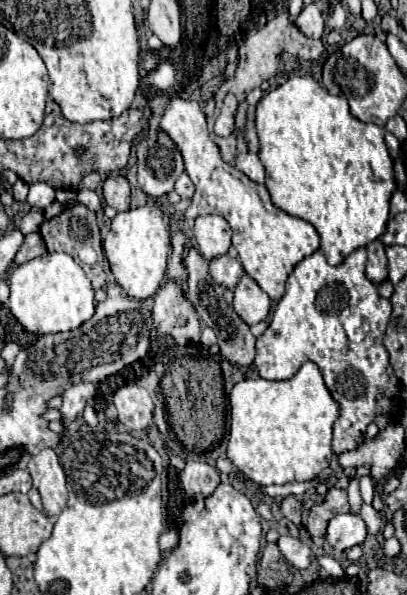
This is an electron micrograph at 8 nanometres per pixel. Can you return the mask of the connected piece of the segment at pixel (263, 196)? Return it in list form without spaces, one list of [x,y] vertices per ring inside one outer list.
[[[182,98],[170,100],[160,118],[160,128],[180,148],[186,172],[196,186],[192,204],[184,212],[184,220],[194,220],[202,214],[224,216],[234,232],[232,246],[238,250],[238,258],[244,270],[272,300],[280,300],[284,296],[286,278],[294,270],[294,266],[318,250],[320,236],[316,228],[310,222],[276,208],[270,202],[270,194],[264,184],[252,182],[246,174],[220,158],[218,146],[208,134],[206,116],[202,114],[198,102]]]

